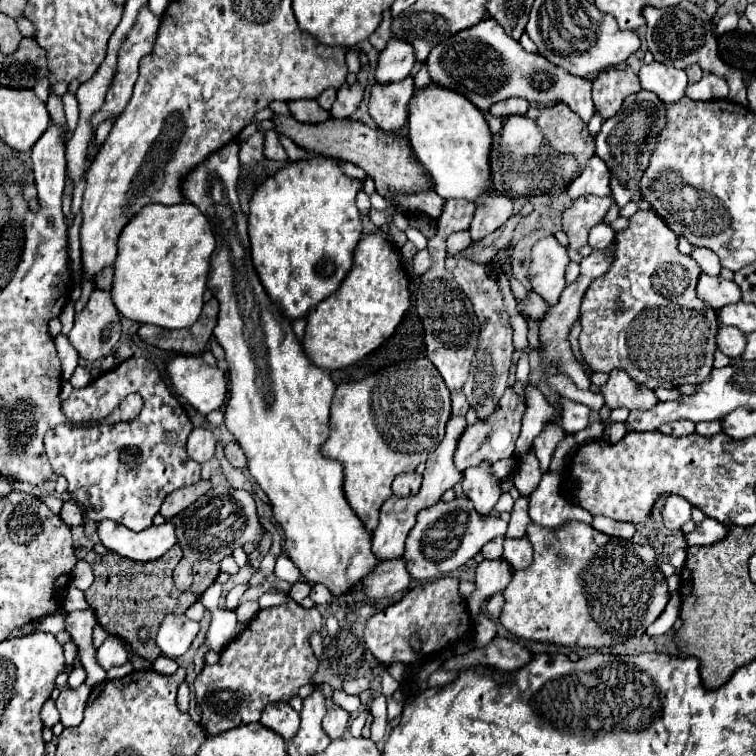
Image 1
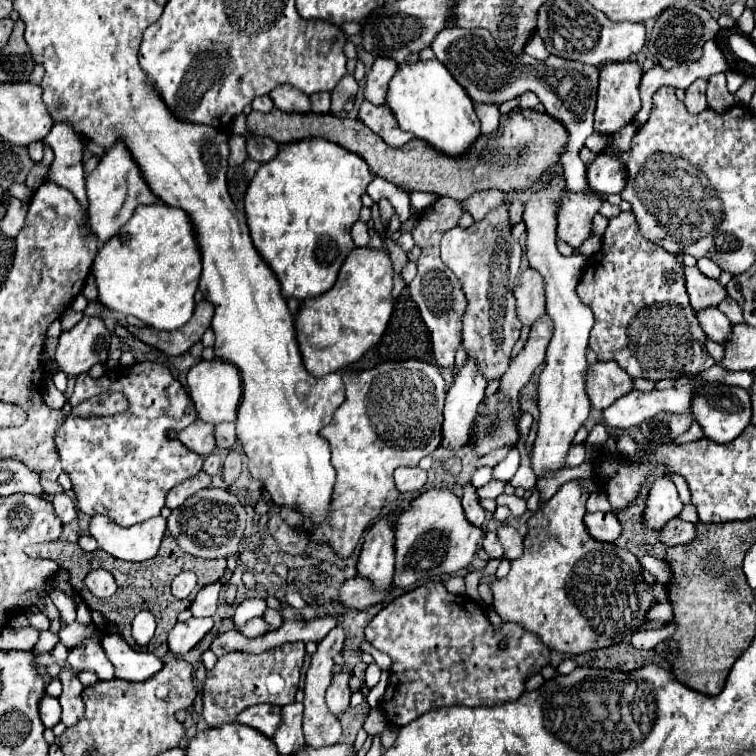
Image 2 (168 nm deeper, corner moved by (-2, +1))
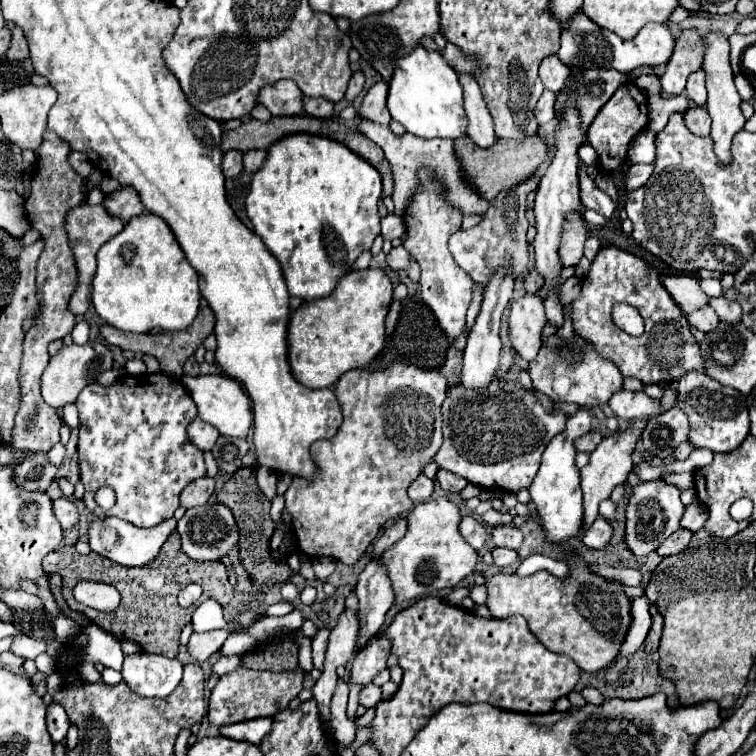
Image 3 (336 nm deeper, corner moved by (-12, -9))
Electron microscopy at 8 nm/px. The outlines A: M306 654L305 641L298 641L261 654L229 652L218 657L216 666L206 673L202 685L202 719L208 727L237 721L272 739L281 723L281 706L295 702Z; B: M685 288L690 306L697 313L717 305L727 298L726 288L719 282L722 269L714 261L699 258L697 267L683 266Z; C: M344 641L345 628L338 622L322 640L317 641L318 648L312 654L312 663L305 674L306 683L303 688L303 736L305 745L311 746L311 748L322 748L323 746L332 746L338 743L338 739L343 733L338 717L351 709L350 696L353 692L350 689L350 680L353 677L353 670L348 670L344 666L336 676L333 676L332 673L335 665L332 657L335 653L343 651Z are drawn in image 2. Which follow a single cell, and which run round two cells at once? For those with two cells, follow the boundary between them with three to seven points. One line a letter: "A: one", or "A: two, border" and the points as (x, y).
A: two, border (280, 707), (267, 702), (256, 703), (243, 710), (236, 717), (237, 720)
B: two, border (697, 266), (697, 269), (703, 275), (718, 280)
C: two, border (333, 676), (326, 689), (324, 698), (326, 707), (337, 717)

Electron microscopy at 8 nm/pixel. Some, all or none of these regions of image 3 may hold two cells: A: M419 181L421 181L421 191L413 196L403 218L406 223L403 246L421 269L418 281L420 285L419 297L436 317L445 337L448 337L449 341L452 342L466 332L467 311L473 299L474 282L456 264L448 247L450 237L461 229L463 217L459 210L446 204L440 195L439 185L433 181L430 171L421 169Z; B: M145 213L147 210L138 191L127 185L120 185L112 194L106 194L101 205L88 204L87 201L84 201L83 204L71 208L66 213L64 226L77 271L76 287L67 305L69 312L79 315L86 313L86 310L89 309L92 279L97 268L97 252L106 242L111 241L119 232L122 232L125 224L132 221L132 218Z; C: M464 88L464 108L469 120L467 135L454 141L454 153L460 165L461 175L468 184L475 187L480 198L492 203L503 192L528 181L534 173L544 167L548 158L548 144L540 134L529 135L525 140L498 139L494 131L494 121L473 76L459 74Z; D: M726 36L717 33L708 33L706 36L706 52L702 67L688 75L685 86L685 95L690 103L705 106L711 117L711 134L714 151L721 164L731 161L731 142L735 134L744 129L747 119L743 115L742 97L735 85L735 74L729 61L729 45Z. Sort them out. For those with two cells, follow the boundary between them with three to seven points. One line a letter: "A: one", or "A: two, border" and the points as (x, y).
A: one
B: two, border (101, 204), (113, 216), (124, 225)
C: two, border (466, 135), (477, 145), (484, 148), (491, 146), (498, 140)
D: two, border (702, 67), (706, 88), (705, 105)

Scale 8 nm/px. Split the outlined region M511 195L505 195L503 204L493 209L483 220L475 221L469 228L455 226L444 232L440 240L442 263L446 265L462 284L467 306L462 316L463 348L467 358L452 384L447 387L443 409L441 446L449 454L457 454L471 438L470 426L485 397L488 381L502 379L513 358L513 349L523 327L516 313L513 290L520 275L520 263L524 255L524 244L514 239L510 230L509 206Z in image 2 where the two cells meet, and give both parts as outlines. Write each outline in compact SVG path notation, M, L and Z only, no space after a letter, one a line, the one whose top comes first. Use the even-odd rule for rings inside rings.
M505 195L503 204L493 209L483 220L475 221L469 228L455 226L444 232L440 240L442 263L462 284L467 306L462 316L463 348L467 355L478 361L478 371L487 381L502 379L513 358L513 349L523 327L516 313L513 290L520 275L524 244L514 239L510 230L509 206L511 195Z
M467 356L464 366L460 368L456 376L453 376L452 384L447 387L445 405L443 409L443 429L441 446L449 454L457 454L457 451L463 449L471 438L469 437L470 426L478 413L478 405L481 405L485 397L484 391L488 384L486 378L478 371L478 361L472 356Z

